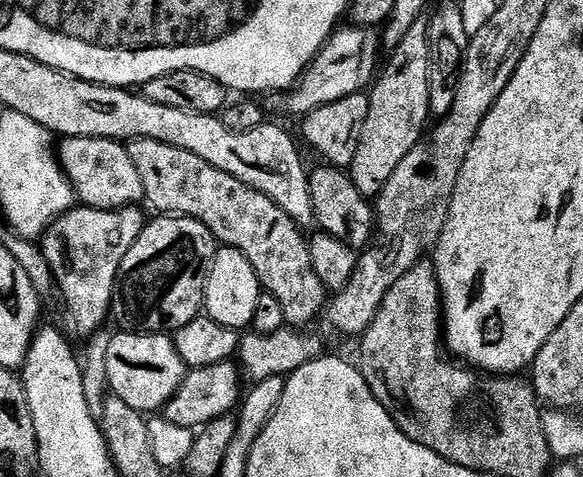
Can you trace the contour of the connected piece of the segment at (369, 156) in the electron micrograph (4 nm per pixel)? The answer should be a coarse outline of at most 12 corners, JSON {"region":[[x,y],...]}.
{"region":[[424,19],[371,84],[350,168],[365,197],[425,138],[432,41]]}

